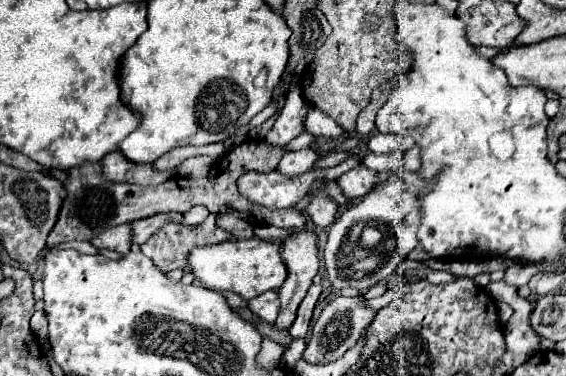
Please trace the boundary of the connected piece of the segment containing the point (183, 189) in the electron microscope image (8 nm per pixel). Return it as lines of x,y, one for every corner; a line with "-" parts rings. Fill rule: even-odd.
248,140
240,146
230,148
224,156
218,158
214,168
206,178
200,180
188,180
188,178
170,178
158,186
134,186
134,184
116,184
106,182
102,178
102,166
100,162
84,162
80,166
70,168
70,176
66,180
68,198
60,210
58,222
54,230
48,236
48,246
58,246
68,240
90,240
94,234
100,234
108,226
120,226
126,222
134,222
140,218
148,218
154,214
168,214
168,212
180,212
184,214
192,206
206,206
212,214
236,214
238,218
246,220
252,226
258,226
260,222
278,226
278,228
302,228
306,224
304,214
296,210
266,210
260,204
254,204
246,200
238,192
238,178
246,172
272,172
276,170
284,150
266,146
266,142

